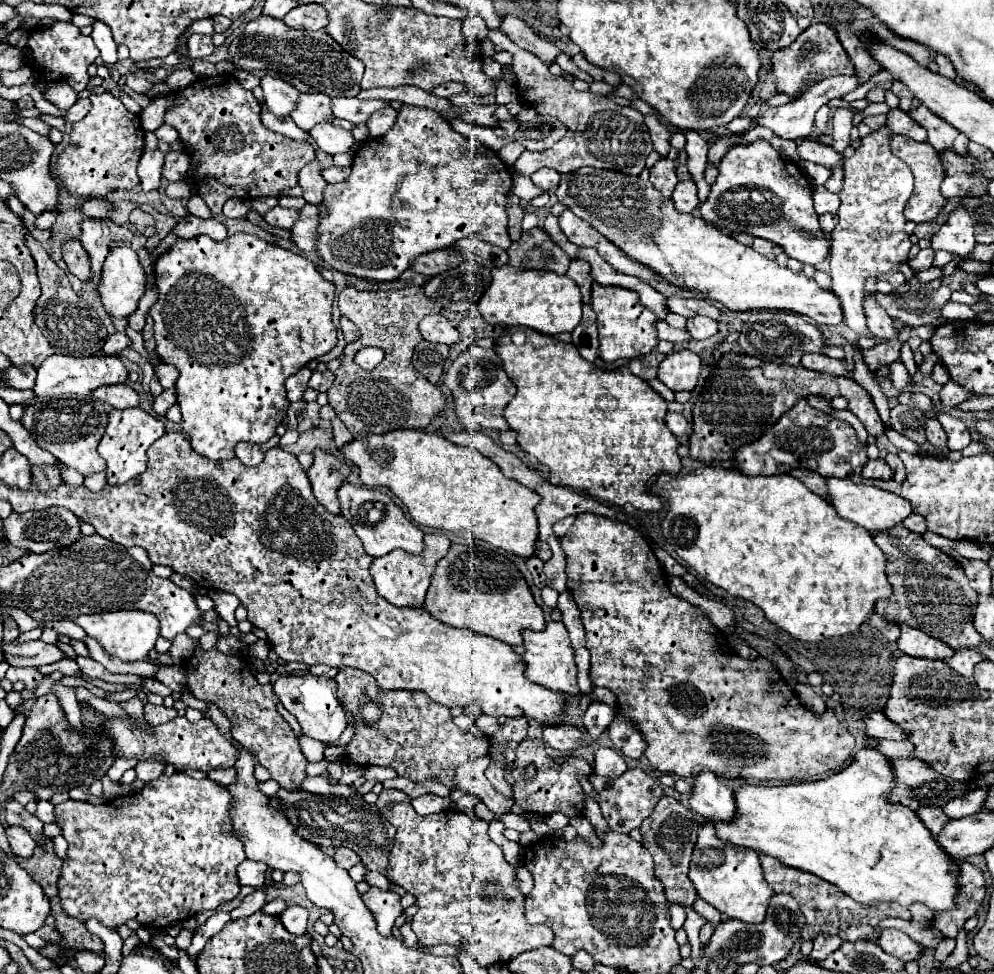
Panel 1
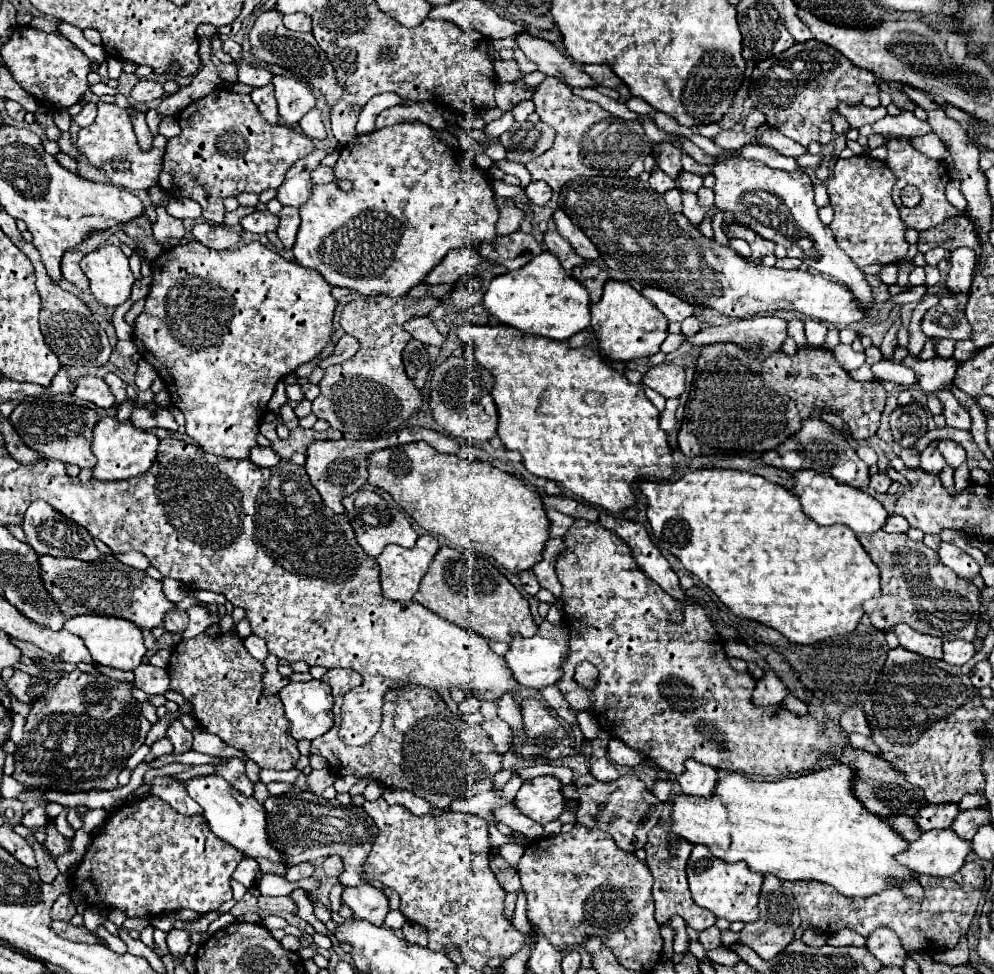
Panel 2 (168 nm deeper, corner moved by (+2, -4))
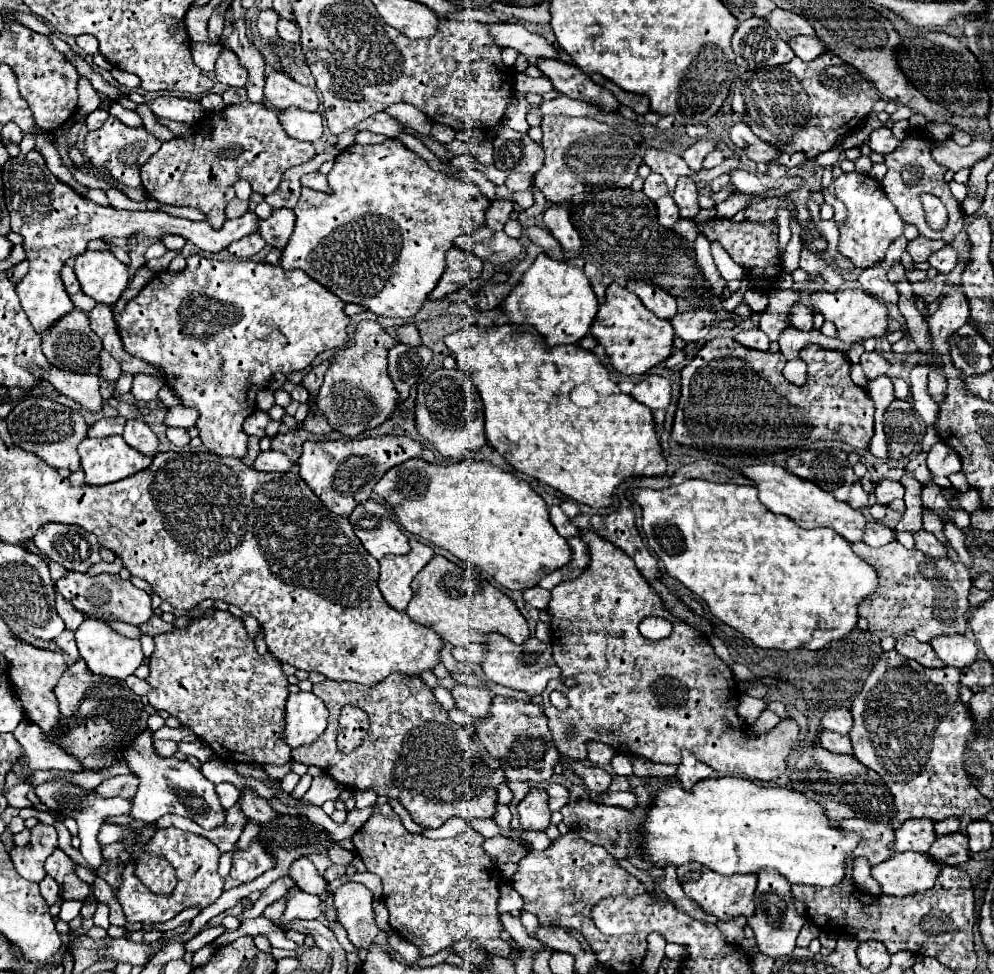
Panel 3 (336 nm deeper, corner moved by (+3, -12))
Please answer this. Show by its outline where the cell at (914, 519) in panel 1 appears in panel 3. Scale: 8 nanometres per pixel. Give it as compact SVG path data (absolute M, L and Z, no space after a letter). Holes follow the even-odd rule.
M869 522L865 528L863 542L869 546L885 546L895 540L895 530L881 524L881 522Z

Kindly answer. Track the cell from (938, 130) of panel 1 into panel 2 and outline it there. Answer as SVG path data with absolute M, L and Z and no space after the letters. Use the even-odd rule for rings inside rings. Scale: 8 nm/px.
M902 112L900 116L886 116L874 124L866 124L860 128L860 134L864 136L872 136L872 134L880 134L882 138L890 140L890 138L916 138L922 134L932 132L928 122L918 120L912 112Z

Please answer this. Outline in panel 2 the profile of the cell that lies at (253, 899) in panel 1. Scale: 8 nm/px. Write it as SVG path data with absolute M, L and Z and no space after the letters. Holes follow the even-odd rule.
M259 896L258 906L260 906L262 910L268 910L270 914L276 914L276 912L282 911L297 914L297 906L289 896Z

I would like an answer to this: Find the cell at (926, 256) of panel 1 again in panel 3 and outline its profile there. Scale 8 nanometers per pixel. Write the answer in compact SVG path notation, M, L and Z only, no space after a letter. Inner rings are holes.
M949 246L949 248L943 248L941 252L935 252L935 254L931 256L929 264L931 264L935 270L947 274L947 272L951 272L951 270L955 268L957 260L959 260L959 254Z

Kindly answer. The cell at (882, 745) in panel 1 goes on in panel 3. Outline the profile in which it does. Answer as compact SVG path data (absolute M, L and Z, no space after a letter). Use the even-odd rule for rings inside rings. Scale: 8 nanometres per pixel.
M821 730L819 734L819 742L823 748L827 748L829 752L835 754L853 754L853 744L847 736L841 736L837 732L829 732L829 730Z

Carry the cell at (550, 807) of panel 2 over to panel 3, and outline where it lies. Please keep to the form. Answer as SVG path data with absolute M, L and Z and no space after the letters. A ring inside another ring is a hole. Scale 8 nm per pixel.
M533 786L529 794L519 802L517 814L521 828L525 830L547 830L551 824L551 810L547 806L547 792L543 788Z

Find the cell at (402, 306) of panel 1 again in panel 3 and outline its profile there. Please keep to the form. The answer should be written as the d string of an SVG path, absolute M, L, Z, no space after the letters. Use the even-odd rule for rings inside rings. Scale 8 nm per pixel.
M361 320L353 334L353 344L341 348L331 358L331 368L315 398L317 410L327 418L329 426L343 436L355 438L369 428L381 426L397 410L397 390L387 370L387 352L397 344L393 336L375 320Z

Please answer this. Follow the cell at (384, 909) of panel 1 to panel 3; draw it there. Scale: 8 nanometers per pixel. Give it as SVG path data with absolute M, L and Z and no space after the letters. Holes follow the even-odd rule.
M349 882L333 892L333 906L349 940L359 948L367 948L379 934L373 912L373 894L363 884Z

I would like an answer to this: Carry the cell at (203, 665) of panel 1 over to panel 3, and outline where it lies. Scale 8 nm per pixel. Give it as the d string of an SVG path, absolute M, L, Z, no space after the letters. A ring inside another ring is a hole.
M215 612L213 616L203 616L203 618L197 618L191 622L191 626L187 630L173 630L173 632L167 632L167 634L161 634L161 636L155 636L155 652L151 654L149 658L149 678L147 682L153 686L153 692L149 694L149 704L155 708L155 710L167 710L171 716L179 718L183 726L191 728L199 740L203 740L213 752L217 758L221 758L223 762L257 762L259 766L267 766L267 764L275 764L275 766L283 766L285 762L291 760L291 752L285 752L285 740L283 740L283 730L285 730L285 702L287 702L287 676L283 674L281 670L281 662L273 656L273 654L265 654L265 656L259 656L257 650L255 650L255 644L253 640L249 640L247 636L247 630L243 626L243 622L239 618L235 618L233 614L229 612Z

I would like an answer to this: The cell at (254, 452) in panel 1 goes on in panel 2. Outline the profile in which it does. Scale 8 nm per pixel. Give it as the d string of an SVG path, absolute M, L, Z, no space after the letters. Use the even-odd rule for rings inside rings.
M256 446L256 448L252 448L252 452L250 452L250 460L256 464L256 466L260 466L260 468L272 468L272 466L276 466L282 458L268 446L268 448L262 448L262 446Z

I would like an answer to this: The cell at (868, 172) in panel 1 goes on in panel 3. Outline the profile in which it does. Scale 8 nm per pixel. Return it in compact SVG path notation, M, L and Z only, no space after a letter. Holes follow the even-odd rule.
M843 172L833 180L835 198L839 198L847 208L847 220L839 224L839 252L847 256L857 268L873 268L885 258L887 248L903 234L903 220L897 214L897 208L887 200L881 184L869 174Z

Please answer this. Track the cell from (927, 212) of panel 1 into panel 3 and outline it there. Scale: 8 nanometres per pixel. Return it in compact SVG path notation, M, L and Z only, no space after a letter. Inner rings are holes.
M919 132L907 136L907 138L897 146L895 152L891 152L891 154L885 156L885 164L887 164L889 170L887 170L881 186L885 188L885 194L887 194L889 200L895 204L895 208L897 208L897 212L899 212L899 216L903 218L905 224L917 226L919 234L925 236L925 238L931 238L931 240L945 238L947 242L951 242L951 240L957 236L957 232L963 228L963 214L961 214L959 202L953 198L953 194L951 194L951 190L949 190L949 186L947 186L947 182L945 182L945 178L943 178L943 176L945 176L945 168L941 168L941 166L931 158L931 146L933 146L933 142L931 142L929 138L925 138L923 134L919 134ZM923 192L935 194L935 196L945 204L945 208L947 208L947 212L949 212L949 222L947 222L947 226L945 226L943 230L933 230L933 228L929 228L929 224L925 222L925 212L923 212L923 206L921 206L921 202L919 202L919 196L921 196Z

